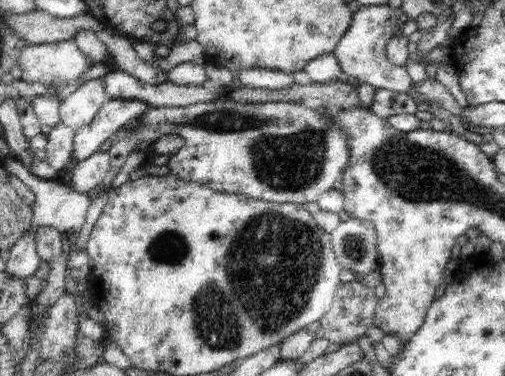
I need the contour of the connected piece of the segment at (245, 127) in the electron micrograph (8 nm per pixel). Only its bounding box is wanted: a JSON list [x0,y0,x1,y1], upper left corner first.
[107,99,349,205]

